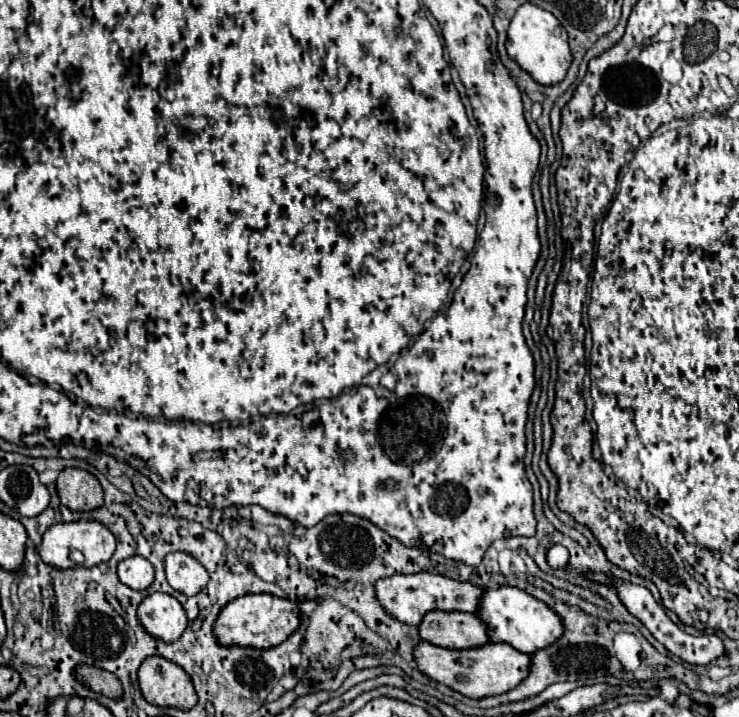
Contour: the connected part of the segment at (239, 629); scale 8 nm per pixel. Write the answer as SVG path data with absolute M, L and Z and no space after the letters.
M268 593L258 595L244 595L230 601L218 615L218 623L214 633L222 645L242 645L242 647L274 647L286 641L300 625L300 603L304 599L288 599L276 597Z

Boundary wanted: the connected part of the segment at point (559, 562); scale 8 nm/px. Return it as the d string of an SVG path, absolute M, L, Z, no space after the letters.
M554 545L550 547L548 551L548 563L554 567L554 569L560 569L568 563L568 551L562 547L562 545Z

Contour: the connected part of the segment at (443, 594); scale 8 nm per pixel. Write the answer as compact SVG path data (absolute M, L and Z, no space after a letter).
M414 573L414 575L394 575L380 579L376 583L376 597L380 605L394 615L396 619L402 619L404 623L410 625L420 625L426 613L442 609L442 611L464 611L464 613L476 613L480 607L480 599L486 591L478 585L472 585L468 581L460 579L450 579L438 573Z

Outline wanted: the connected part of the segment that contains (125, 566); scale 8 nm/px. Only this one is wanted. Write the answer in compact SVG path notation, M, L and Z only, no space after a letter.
M132 555L118 563L118 577L130 589L146 589L154 581L154 569L148 559Z

